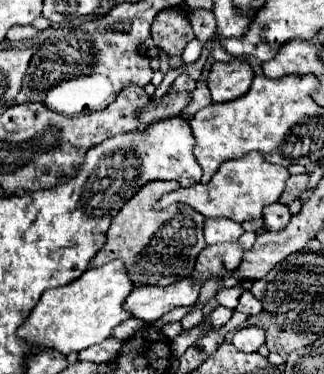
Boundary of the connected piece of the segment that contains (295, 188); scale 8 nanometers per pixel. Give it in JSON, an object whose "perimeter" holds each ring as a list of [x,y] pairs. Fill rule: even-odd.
{"perimeter":[[[300,174],[300,176],[290,176],[286,180],[286,188],[280,196],[280,204],[290,204],[292,200],[300,198],[306,192],[306,184],[308,184],[308,174]]]}

